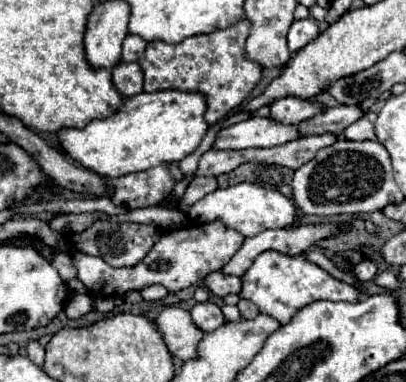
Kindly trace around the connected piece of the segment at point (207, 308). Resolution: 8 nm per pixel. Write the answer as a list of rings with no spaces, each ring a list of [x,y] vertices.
[[[209,301],[207,303],[197,303],[191,309],[191,317],[197,323],[197,327],[203,329],[205,333],[215,331],[217,327],[221,327],[225,323],[225,317],[223,317],[221,309],[215,303],[209,303]]]

